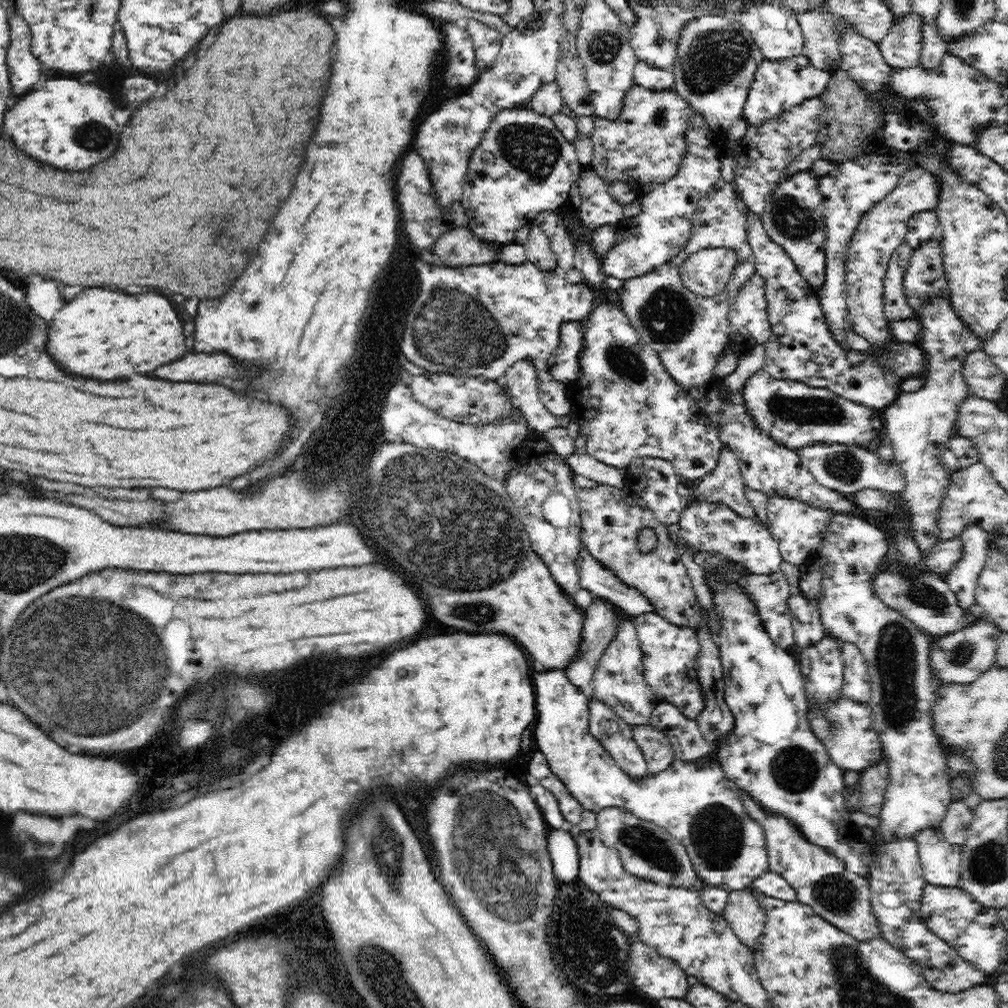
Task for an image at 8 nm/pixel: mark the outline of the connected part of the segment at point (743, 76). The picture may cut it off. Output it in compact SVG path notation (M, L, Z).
M706 15L686 21L685 27L680 32L676 61L670 68L674 75L674 90L690 104L692 110L704 114L704 119L710 129L720 129L724 135L731 124L743 115L750 84L754 82L758 64L764 62L764 55L760 53L754 37L744 28L740 20L735 19L730 22L724 15Z

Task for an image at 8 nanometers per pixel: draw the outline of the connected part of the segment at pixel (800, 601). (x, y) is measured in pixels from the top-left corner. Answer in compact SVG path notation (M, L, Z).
M800 589L789 598L789 607L798 649L812 646L828 635L822 624L817 602L808 599Z

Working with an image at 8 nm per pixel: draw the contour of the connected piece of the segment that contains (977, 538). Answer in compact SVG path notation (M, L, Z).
M968 526L959 536L962 541L962 558L944 576L950 589L955 591L960 606L968 609L970 613L983 612L982 608L976 604L975 596L978 576L988 558L986 554L988 554L989 536L989 533L978 526Z

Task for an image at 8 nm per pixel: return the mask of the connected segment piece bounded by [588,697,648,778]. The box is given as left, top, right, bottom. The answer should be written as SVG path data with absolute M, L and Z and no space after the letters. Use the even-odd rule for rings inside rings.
M590 697L588 707L591 708L591 734L595 736L607 753L618 763L618 766L632 778L646 778L647 764L639 744L635 742L632 726L616 715L614 708Z

